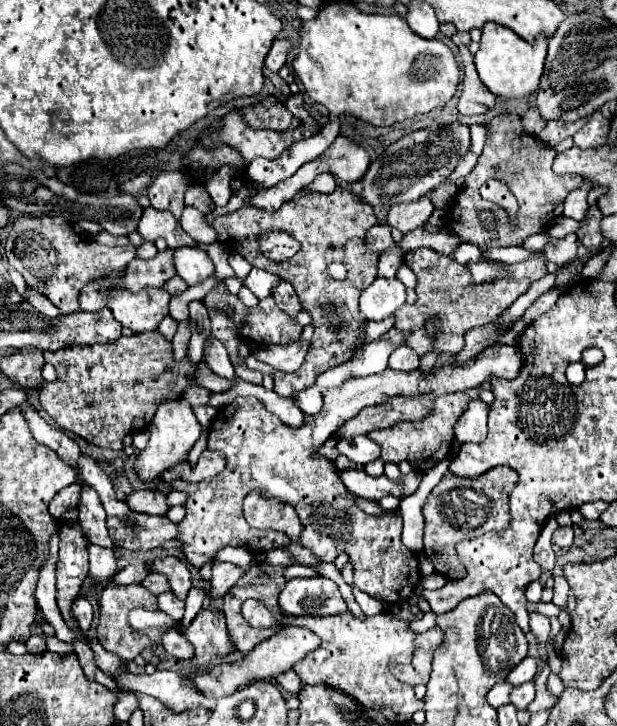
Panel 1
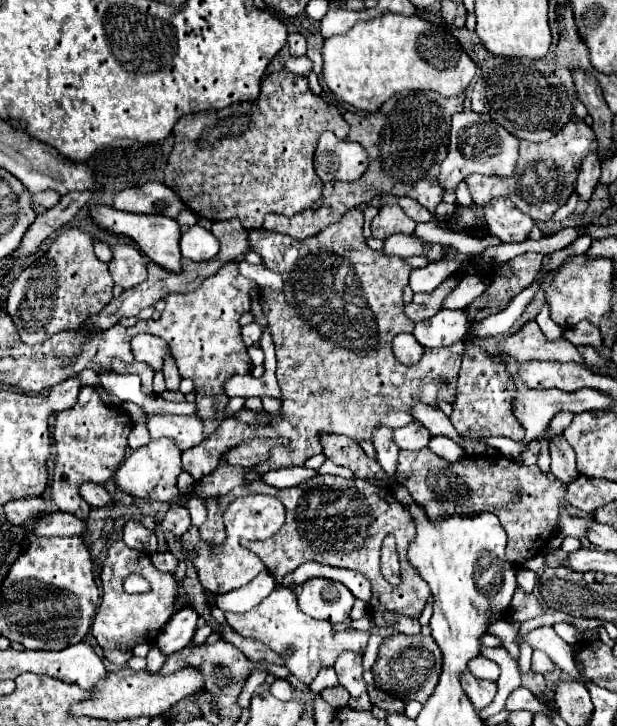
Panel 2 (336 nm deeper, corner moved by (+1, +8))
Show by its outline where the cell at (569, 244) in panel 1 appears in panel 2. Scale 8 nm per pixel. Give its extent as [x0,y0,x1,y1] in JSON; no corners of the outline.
[484,198,534,242]

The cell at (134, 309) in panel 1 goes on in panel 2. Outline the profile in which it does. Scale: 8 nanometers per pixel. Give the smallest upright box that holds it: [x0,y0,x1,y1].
[132,334,168,372]

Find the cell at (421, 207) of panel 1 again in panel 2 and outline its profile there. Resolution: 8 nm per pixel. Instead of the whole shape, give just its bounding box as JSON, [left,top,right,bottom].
[370,204,416,240]

